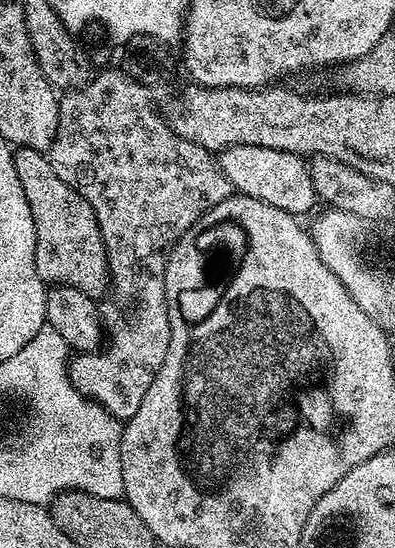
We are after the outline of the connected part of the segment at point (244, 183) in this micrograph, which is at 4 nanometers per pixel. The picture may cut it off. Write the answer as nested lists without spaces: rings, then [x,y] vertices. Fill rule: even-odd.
[[[233,145],[218,152],[217,162],[221,173],[225,173],[232,188],[240,195],[257,197],[296,217],[303,217],[317,203],[311,168],[304,156],[294,155],[292,151],[265,149],[261,145]]]

